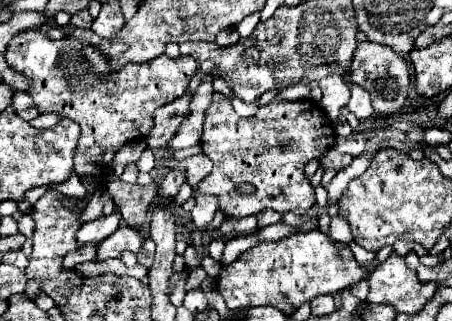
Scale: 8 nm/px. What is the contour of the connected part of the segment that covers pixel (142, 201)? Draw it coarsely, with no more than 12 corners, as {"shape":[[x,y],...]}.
{"shape":[[107,184],[127,226],[141,230],[157,184]]}

